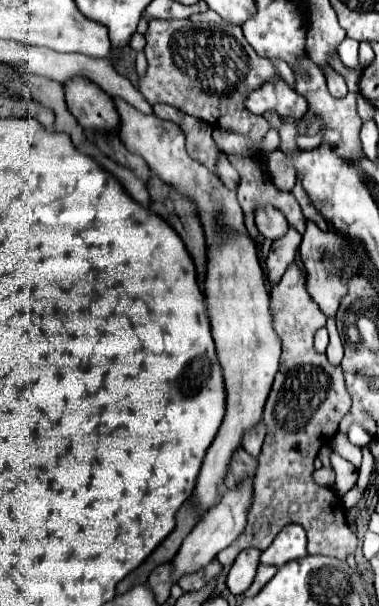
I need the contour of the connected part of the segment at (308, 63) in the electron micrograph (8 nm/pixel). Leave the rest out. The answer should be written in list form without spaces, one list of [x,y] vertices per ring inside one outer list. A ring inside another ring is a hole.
[[[301,57],[301,69],[305,69],[305,73],[295,73],[295,77],[297,77],[297,93],[307,99],[309,111],[313,111],[325,123],[325,129],[321,131],[321,143],[333,145],[333,149],[337,149],[337,155],[341,159],[347,159],[345,163],[359,161],[363,157],[363,151],[361,151],[361,141],[359,141],[361,119],[357,115],[357,93],[349,93],[343,99],[335,99],[327,91],[327,83],[323,79],[321,69],[309,57]]]

